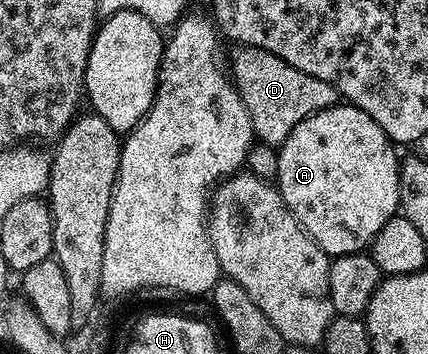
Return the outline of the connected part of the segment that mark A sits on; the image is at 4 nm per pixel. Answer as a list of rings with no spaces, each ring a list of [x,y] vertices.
[[[350,105],[326,107],[317,113],[313,113],[309,117],[305,117],[305,121],[301,121],[301,123],[289,133],[289,137],[283,142],[282,147],[278,148],[278,193],[285,201],[285,205],[293,213],[296,221],[303,226],[304,233],[308,235],[328,257],[357,255],[366,252],[371,244],[375,242],[377,233],[381,233],[381,225],[385,225],[385,221],[392,219],[399,211],[399,164],[401,159],[400,156],[395,156],[395,151],[397,151],[396,144],[392,143],[390,137],[383,132],[381,125],[377,125],[377,121],[373,121],[373,117],[369,117],[369,113],[365,113],[359,107]]]

